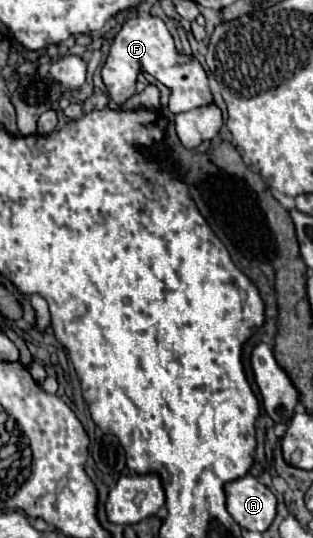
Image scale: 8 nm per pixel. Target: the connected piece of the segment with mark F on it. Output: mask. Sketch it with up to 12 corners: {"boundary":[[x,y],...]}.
{"boundary":[[130,16],[102,66],[112,102],[138,74],[170,88],[170,112],[214,102],[204,68],[156,16]]}

